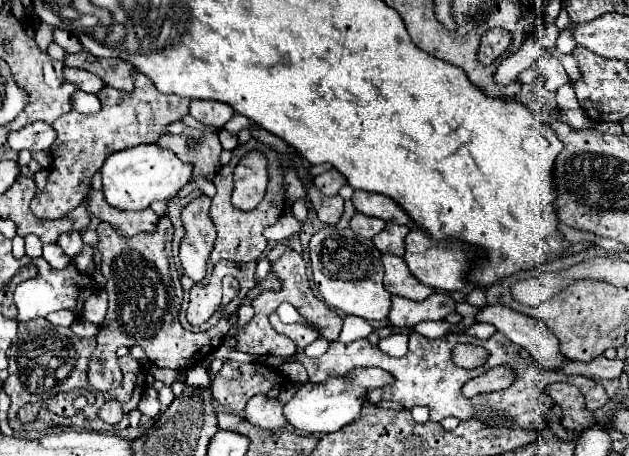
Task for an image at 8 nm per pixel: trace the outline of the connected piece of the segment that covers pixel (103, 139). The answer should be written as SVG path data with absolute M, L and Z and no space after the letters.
M136 73L134 81L136 83L132 93L122 93L110 87L102 89L98 93L98 99L102 101L102 113L82 115L70 111L54 121L52 127L56 129L58 137L50 149L52 167L46 189L32 201L32 211L36 213L36 217L66 217L66 213L84 203L88 193L88 181L92 181L92 175L104 165L110 153L136 147L142 143L156 143L158 137L164 133L164 125L180 121L180 117L188 113L190 99L158 93L158 89L154 89L154 83L142 73Z

